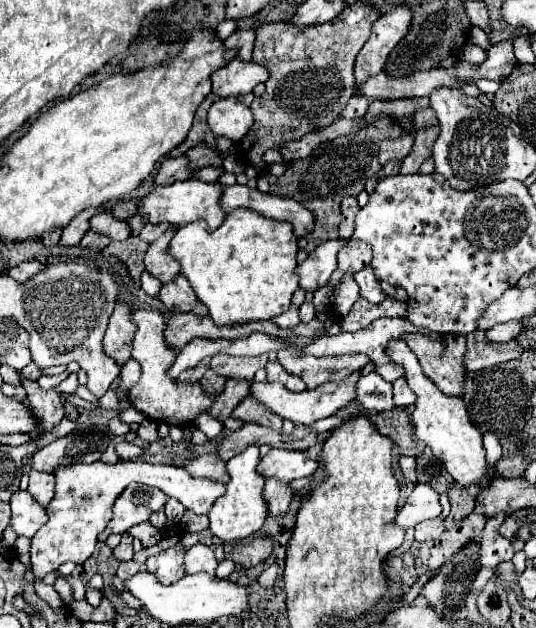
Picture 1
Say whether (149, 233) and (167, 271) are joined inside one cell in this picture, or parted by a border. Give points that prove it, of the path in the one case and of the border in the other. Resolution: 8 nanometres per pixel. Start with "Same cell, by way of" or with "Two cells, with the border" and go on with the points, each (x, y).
Two cells, with the border (149, 245), (152, 244), (152, 242), (158, 240), (160, 236), (163, 236), (170, 226)

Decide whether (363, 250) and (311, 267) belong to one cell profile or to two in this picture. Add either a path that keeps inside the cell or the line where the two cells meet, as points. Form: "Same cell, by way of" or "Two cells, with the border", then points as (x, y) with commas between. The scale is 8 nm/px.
Two cells, with the border (329, 285), (331, 273), (334, 273), (337, 268), (338, 252), (345, 246), (346, 242)

